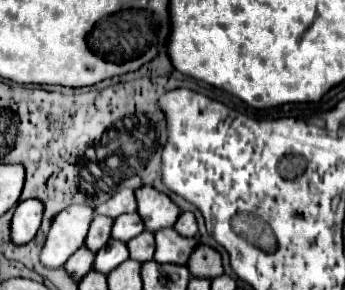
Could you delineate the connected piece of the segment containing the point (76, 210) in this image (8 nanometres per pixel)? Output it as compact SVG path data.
M72 205L64 209L52 223L40 261L44 267L62 267L74 251L78 251L88 235L94 209L88 205Z

